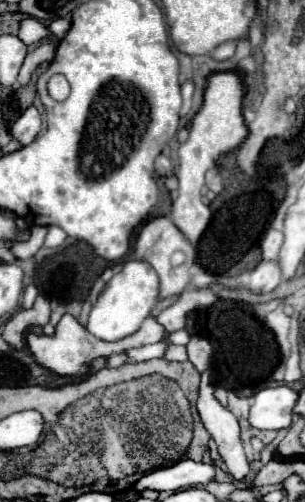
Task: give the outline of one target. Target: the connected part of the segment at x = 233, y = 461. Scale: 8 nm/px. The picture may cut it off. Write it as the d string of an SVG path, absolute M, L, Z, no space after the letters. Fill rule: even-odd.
M210 371L202 373L200 397L198 397L196 407L198 407L200 419L206 427L206 431L218 445L218 453L220 453L222 461L226 463L228 473L236 481L242 481L250 473L250 463L242 449L240 425L238 425L236 417L216 401Z

